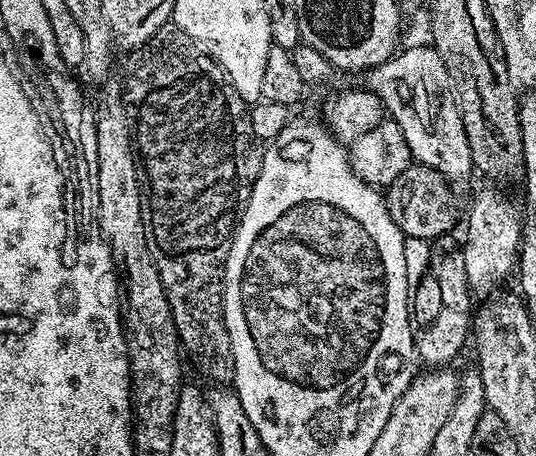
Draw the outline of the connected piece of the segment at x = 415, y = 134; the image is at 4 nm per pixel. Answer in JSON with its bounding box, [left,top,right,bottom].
[369,45,474,181]

